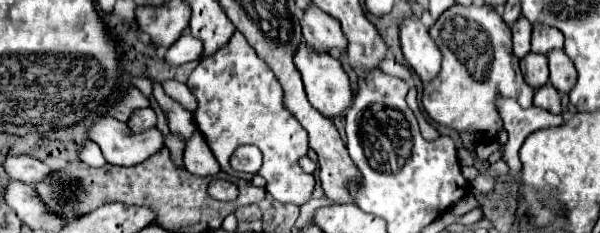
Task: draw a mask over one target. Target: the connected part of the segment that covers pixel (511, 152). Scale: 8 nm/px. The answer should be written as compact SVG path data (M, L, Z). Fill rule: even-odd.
M496 98L496 108L504 120L504 128L508 132L508 142L506 144L480 144L475 148L475 155L482 163L488 162L489 156L496 150L502 150L502 160L508 164L510 174L520 172L520 158L518 150L524 144L524 140L542 128L548 126L560 126L564 120L562 116L552 116L550 112L544 112L538 106L522 108L514 98Z

